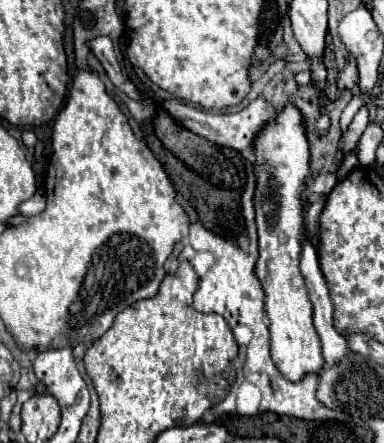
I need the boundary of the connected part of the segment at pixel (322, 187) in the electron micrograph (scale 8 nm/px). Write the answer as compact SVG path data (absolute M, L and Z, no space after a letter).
M327 174L327 176L315 176L313 182L305 188L303 198L307 198L311 192L315 194L329 194L335 186L335 174Z

